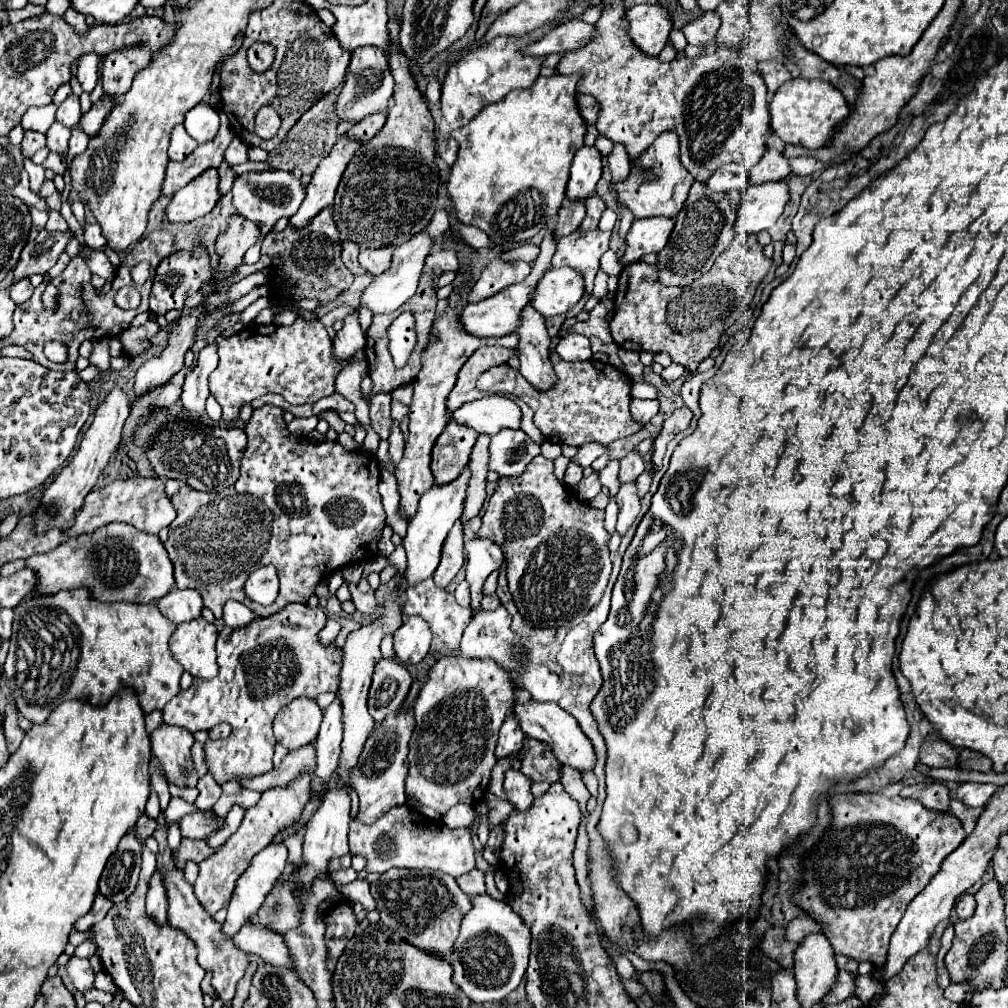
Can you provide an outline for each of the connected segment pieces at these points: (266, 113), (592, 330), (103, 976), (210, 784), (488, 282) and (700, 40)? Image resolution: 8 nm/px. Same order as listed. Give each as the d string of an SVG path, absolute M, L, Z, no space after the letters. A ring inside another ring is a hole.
M271 105L261 107L257 113L257 135L261 139L273 139L277 135L279 127L281 127L279 113Z
M600 299L590 311L590 317L585 322L577 322L571 329L572 333L579 333L587 337L597 336L604 343L614 342L606 321L607 309L613 310L614 303L611 299Z
M103 970L96 974L94 986L99 990L110 992L113 995L118 991L118 987L113 983L112 977L107 975Z
M209 773L199 779L197 789L199 789L199 797L197 797L195 805L199 805L201 809L203 809L203 807L213 807L215 801L219 799L219 795L221 795L219 783L217 783Z
M493 259L481 273L479 281L473 285L473 289L467 295L469 303L479 303L487 297L493 297L495 293L521 283L531 273L531 267L523 261L515 263L503 263L501 259Z
M717 11L703 13L699 19L687 23L683 27L683 33L691 45L705 45L709 41L715 41L715 35L721 27L721 17Z

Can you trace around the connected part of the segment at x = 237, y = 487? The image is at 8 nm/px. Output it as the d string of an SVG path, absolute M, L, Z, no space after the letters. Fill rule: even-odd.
M265 405L253 411L251 421L245 425L247 449L241 459L241 477L231 489L221 493L201 493L191 487L183 487L171 497L177 511L175 521L169 525L169 539L165 549L175 565L175 581L179 589L197 589L203 603L219 619L225 601L235 599L247 605L257 617L273 615L287 603L307 603L315 593L319 579L331 575L343 565L353 561L373 561L379 557L379 539L385 525L385 509L377 489L379 461L375 455L361 449L347 451L337 441L311 443L305 437L293 437L287 431L279 407ZM263 565L273 565L279 573L281 589L271 607L251 603L243 591L247 575Z

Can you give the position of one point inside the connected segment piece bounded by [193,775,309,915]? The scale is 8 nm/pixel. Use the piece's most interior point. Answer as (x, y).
(277, 809)

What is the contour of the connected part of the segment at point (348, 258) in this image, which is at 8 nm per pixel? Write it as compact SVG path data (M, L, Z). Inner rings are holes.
M343 241L343 263L345 263L345 267L353 275L365 275L367 271L363 271L363 267L359 267L357 255L359 255L359 245L351 243L351 241Z

